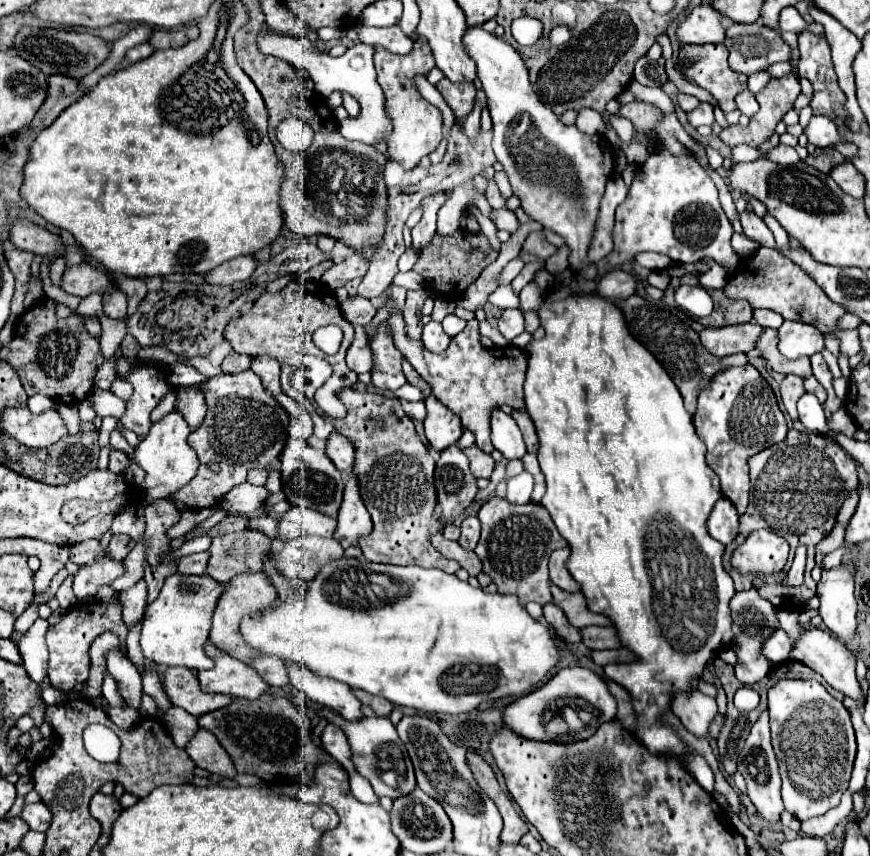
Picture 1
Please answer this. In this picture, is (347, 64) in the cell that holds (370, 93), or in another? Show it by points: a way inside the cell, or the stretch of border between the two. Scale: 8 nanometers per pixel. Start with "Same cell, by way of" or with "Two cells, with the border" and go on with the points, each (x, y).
Same cell, by way of (353, 77)

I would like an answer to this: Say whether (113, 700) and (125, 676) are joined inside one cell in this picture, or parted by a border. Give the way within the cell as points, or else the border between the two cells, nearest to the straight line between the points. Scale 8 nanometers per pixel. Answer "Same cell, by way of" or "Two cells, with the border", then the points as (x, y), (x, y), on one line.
Two cells, with the border (107, 670), (116, 680), (119, 694), (126, 701), (126, 704)

